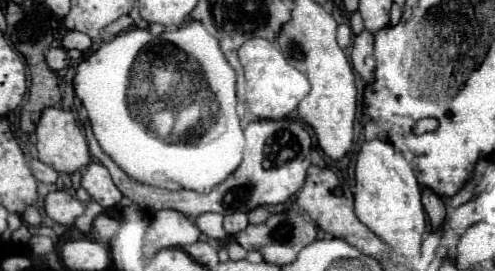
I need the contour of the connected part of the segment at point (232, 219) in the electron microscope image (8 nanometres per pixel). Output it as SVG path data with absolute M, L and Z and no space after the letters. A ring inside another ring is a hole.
M229 213L225 215L225 231L229 233L237 233L241 229L245 229L249 223L247 223L247 215L245 213Z

